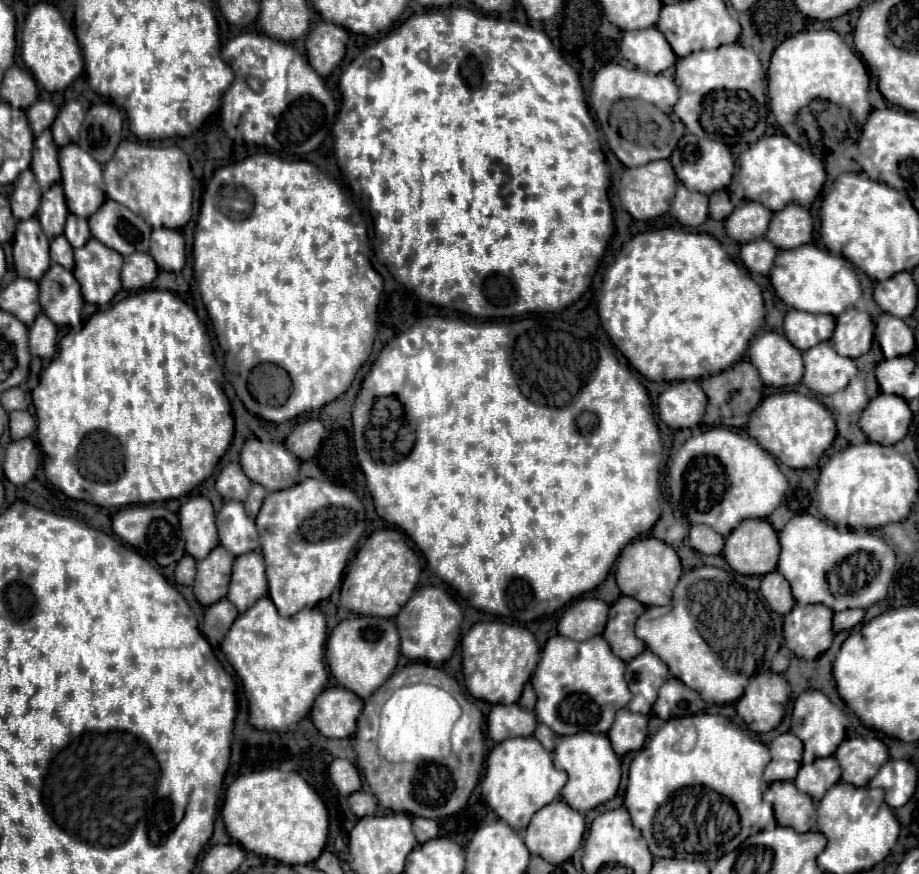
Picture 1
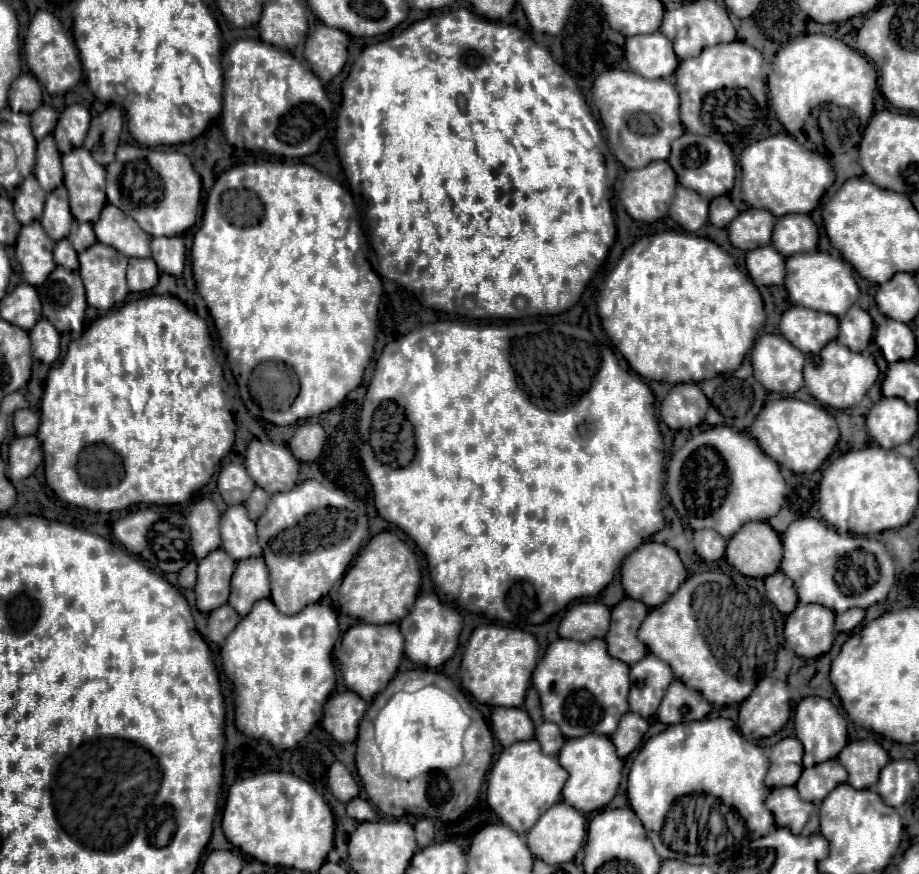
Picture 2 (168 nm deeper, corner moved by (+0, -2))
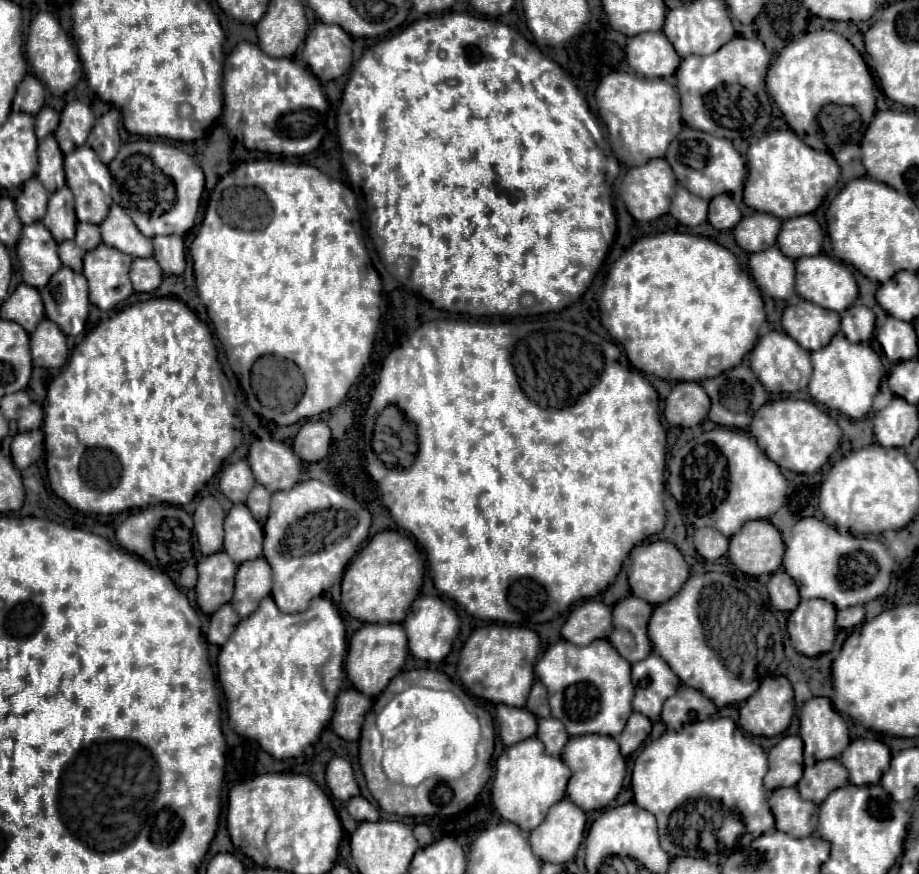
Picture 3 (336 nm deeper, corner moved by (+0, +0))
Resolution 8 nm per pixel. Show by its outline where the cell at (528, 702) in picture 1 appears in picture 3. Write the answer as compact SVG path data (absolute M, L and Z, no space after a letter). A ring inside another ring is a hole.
M535 680L535 684L533 684L525 708L537 718L549 718L551 716L549 704L547 704L547 690L545 690L545 686L541 686L539 680Z

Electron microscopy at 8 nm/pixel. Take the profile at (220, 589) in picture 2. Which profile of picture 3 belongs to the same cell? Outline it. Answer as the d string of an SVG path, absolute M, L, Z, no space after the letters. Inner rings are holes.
M221 550L211 556L203 556L197 564L199 582L195 586L197 604L203 614L213 614L219 606L233 598L233 582L237 564Z

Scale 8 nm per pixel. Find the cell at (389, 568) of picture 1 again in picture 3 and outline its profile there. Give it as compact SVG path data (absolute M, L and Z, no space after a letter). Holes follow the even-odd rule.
M383 530L347 566L341 584L341 608L363 622L403 622L422 584L423 564L417 546L397 530Z

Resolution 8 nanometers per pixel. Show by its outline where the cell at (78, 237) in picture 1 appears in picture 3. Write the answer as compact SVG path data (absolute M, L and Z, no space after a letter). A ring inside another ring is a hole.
M79 222L77 224L77 236L75 236L75 244L83 250L93 250L93 246L97 246L101 242L99 236L99 226L97 224L85 224Z

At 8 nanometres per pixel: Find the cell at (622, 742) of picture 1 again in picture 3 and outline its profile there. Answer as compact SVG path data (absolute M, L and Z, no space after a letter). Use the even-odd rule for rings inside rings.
M633 712L627 720L625 730L615 738L619 742L621 754L629 756L631 752L635 752L645 742L649 732L651 732L651 720L639 712Z

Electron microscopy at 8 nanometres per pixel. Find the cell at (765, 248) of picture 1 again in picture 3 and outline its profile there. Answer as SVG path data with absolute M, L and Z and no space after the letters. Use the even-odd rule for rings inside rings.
M771 246L769 250L751 254L749 256L749 270L751 270L757 286L763 292L767 292L769 296L787 300L795 294L795 262L791 258L785 258L785 254L781 254L781 250L777 250L777 246Z

